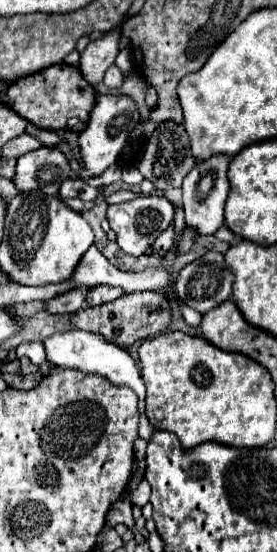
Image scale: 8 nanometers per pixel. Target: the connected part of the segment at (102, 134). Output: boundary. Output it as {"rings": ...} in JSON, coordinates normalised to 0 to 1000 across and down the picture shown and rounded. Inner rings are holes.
{"rings":[[[365,172],[350,176],[350,187],[329,201],[321,223],[307,237],[285,241],[285,270],[292,270],[292,310],[278,313],[292,324],[321,321],[365,321],[372,310],[408,299],[480,237],[480,230],[502,223],[502,197],[487,183],[458,172]]]}

